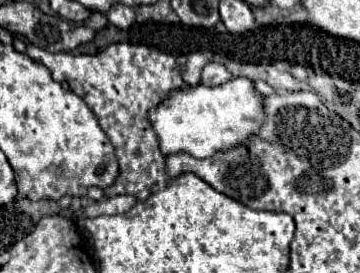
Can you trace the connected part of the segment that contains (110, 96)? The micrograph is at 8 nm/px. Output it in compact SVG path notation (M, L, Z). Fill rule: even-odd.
M28 44L26 56L36 62L40 60L56 82L66 80L70 90L92 108L102 130L112 140L120 162L120 176L110 188L104 190L106 196L134 194L138 200L146 200L156 190L164 190L168 186L170 178L166 174L166 156L158 148L158 138L148 120L148 112L176 90L176 80L180 90L186 88L172 54L148 48L144 44L110 44L100 54L76 56L68 52L52 54Z

